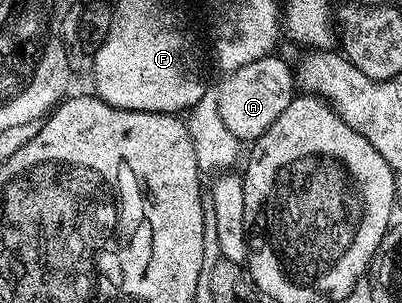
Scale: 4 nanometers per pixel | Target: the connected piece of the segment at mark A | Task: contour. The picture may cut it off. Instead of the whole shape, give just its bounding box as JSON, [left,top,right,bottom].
[216,55,296,143]

